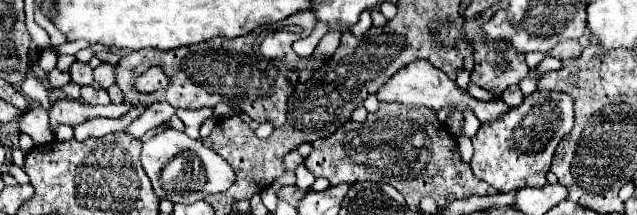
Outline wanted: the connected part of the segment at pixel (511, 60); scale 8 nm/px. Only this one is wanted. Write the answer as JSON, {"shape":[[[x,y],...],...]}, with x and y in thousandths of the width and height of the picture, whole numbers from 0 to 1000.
{"shape":[[[786,191],[777,200],[765,256],[761,237],[758,256],[746,247],[746,330],[739,340],[739,386],[771,423],[774,451],[783,460],[786,433],[799,395],[812,395],[827,349],[827,330],[830,312],[824,293],[824,256]]]}

